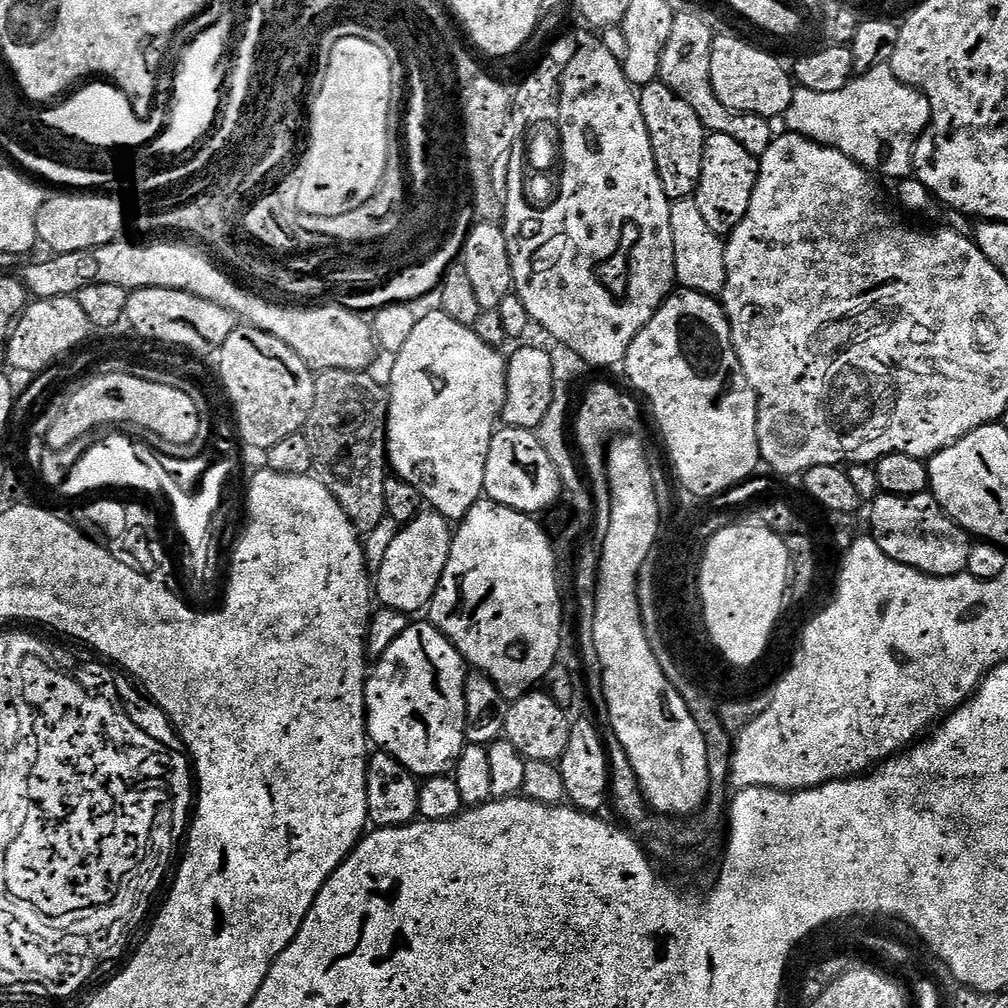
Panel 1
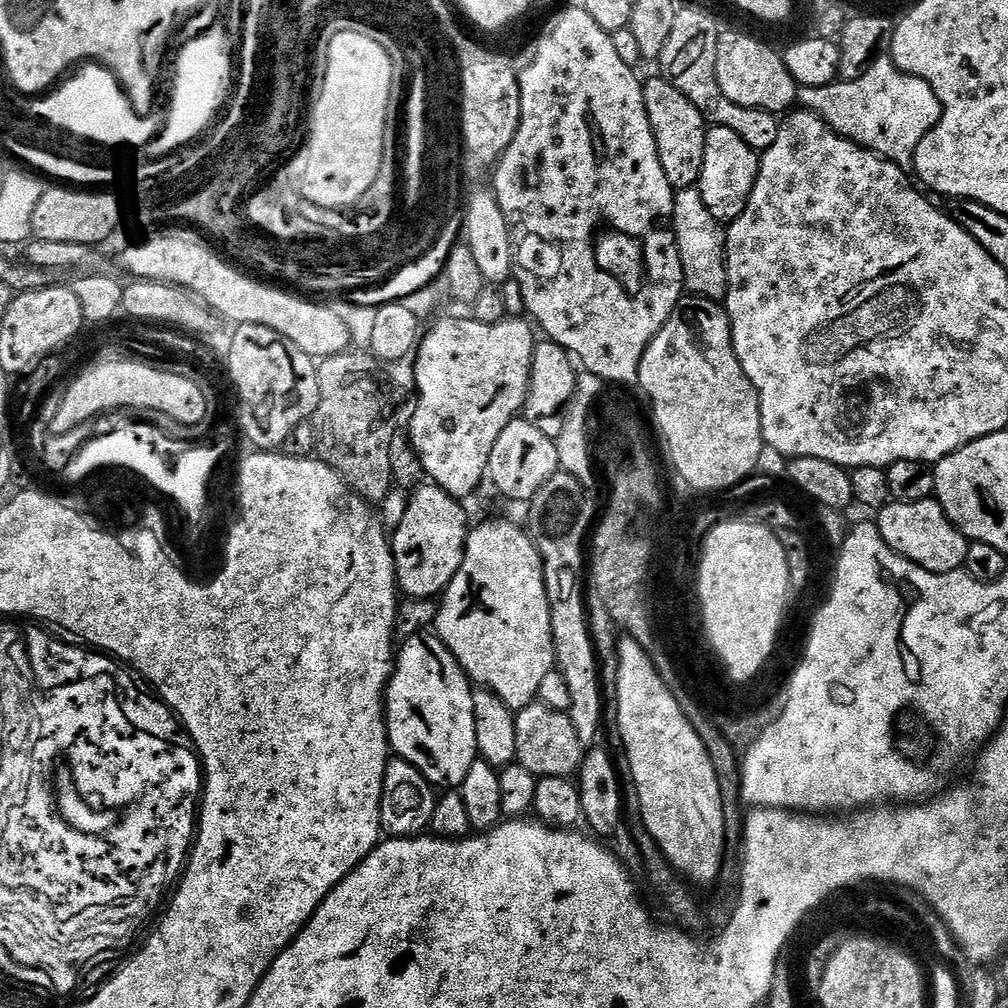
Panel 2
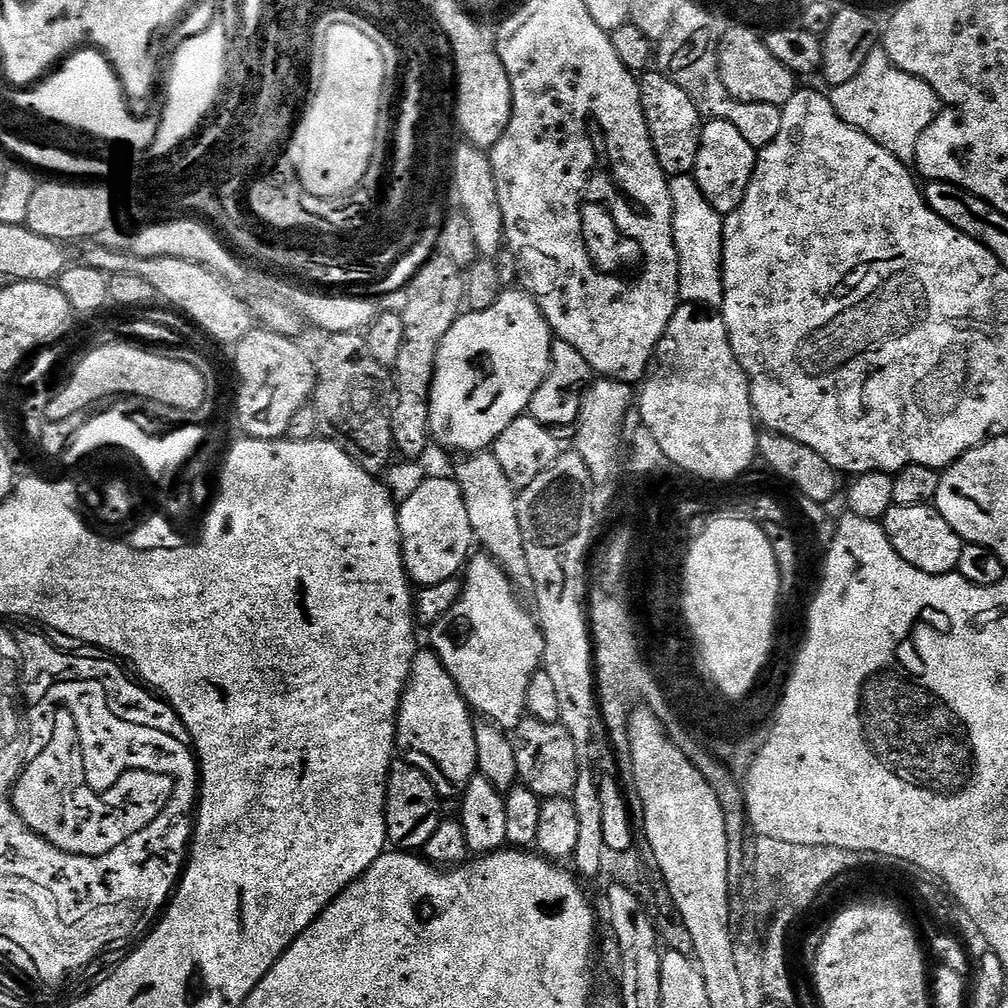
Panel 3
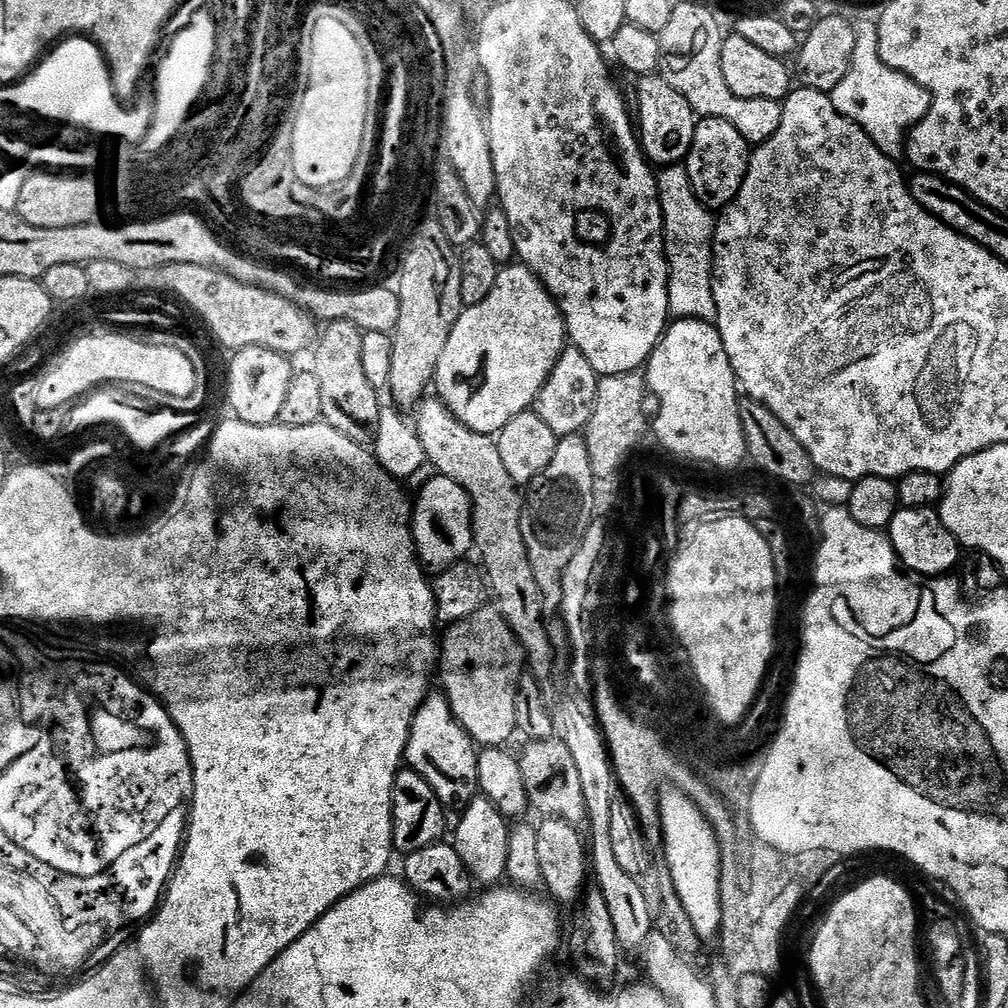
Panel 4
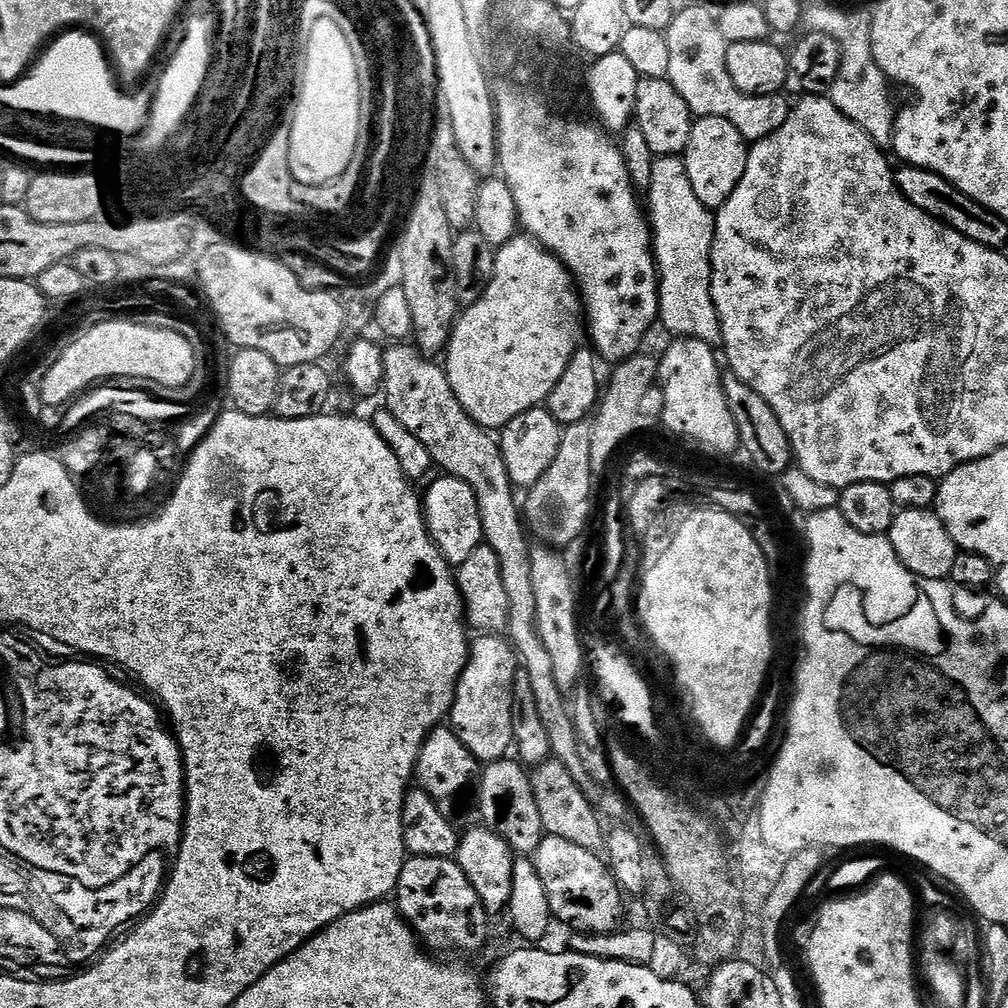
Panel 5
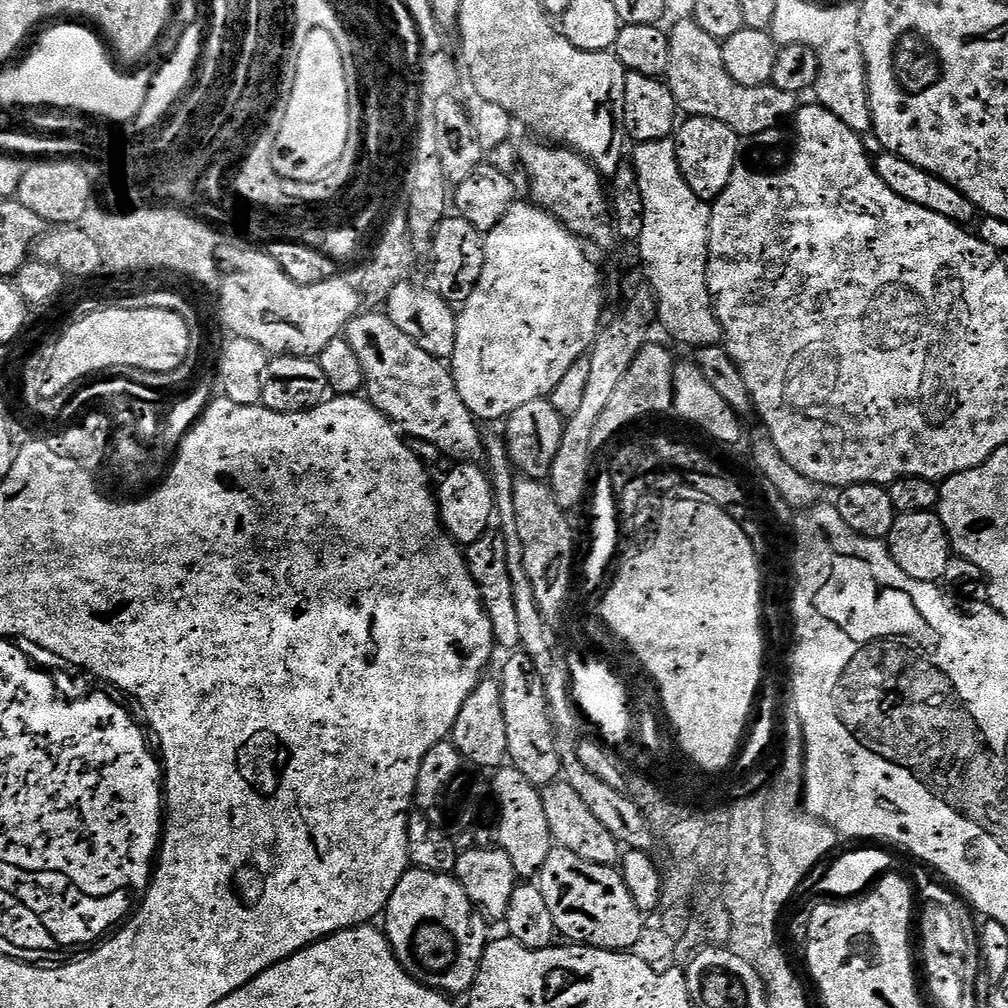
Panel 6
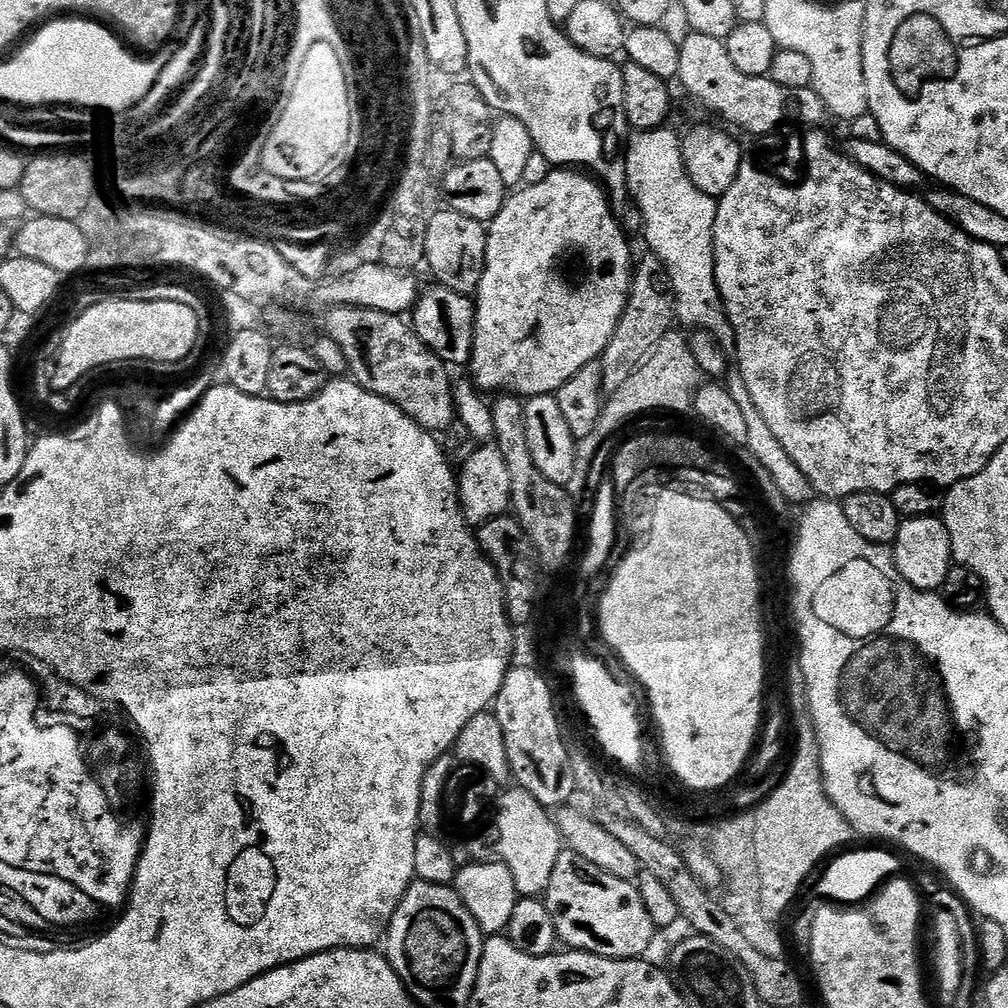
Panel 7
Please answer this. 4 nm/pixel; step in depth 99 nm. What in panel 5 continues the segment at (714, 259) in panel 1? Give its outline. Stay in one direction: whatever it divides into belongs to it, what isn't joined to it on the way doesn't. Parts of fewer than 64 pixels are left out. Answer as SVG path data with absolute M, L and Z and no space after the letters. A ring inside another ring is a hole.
M662 156L651 161L652 164L652 181L648 184L648 204L646 200L646 208L650 213L650 227L652 230L652 235L654 237L654 251L656 254L656 263L658 265L658 275L660 278L660 315L658 317L659 323L662 325L664 323L664 328L668 332L673 332L671 335L676 338L687 338L690 340L707 340L709 342L716 342L721 339L720 334L720 315L716 312L716 307L712 301L712 243L714 242L714 234L716 233L716 218L713 209L707 208L702 202L698 202L698 194L694 194L694 186L690 186L690 178L686 174L686 166L684 165L683 159L680 156Z

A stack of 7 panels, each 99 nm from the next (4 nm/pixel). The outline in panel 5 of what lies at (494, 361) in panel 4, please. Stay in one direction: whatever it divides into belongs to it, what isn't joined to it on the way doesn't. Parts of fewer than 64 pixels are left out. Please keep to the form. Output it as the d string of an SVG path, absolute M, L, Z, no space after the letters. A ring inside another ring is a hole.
M520 234L517 240L498 248L493 275L481 291L480 300L465 307L451 329L446 345L448 380L454 386L480 384L484 395L483 419L489 429L503 430L523 412L541 407L547 401L578 351L580 328L582 332L582 300L572 273L543 244Z

